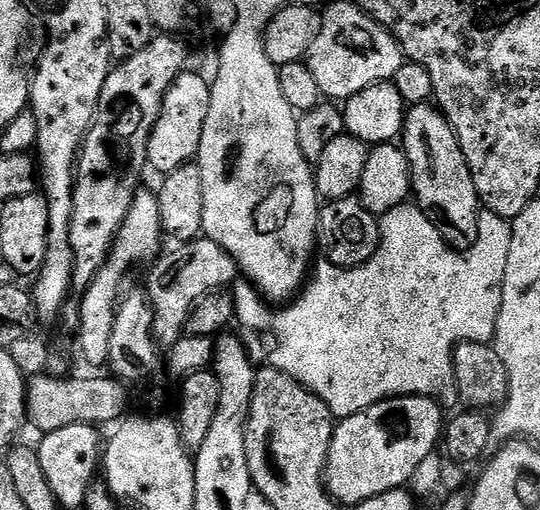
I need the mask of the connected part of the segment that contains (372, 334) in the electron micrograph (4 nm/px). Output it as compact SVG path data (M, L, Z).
M416 203L400 205L398 209L387 211L380 218L381 233L380 245L359 267L344 269L335 267L330 261L321 259L316 262L307 284L300 290L299 295L282 309L272 309L270 302L259 292L256 285L248 279L238 279L233 282L231 292L233 294L233 311L235 314L235 325L239 330L239 336L245 343L245 349L249 352L249 358L253 360L254 366L266 369L278 369L286 373L291 379L295 379L304 389L311 390L324 405L329 406L331 415L342 421L375 403L385 401L389 397L431 397L440 399L442 402L456 402L457 384L453 374L453 352L455 347L462 341L492 342L495 335L495 327L499 319L499 307L501 306L501 292L503 291L503 279L506 277L508 252L511 251L512 224L499 215L489 210L482 210L479 219L479 239L469 249L452 249L439 235L437 228L431 223L431 219L425 214L425 210Z

